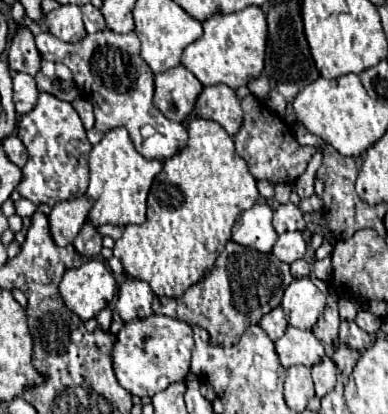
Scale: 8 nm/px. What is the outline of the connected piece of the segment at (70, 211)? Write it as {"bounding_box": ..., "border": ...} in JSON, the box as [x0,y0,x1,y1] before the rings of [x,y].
{"bounding_box":[49,197,93,247],"border":[[[77,197],[71,201],[61,201],[51,209],[49,213],[51,237],[59,247],[67,247],[75,239],[75,235],[87,221],[91,205],[93,205],[91,199]]]}

